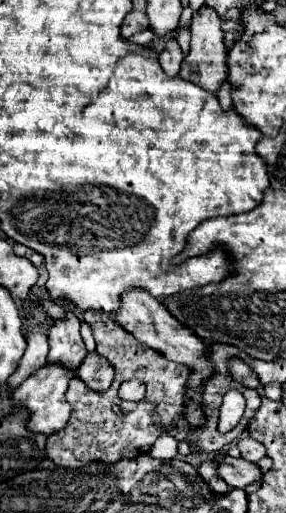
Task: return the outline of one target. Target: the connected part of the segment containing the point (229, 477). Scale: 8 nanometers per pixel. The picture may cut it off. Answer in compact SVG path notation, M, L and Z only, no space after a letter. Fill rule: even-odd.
M226 457L222 463L220 463L220 469L218 469L220 477L228 483L230 489L244 489L248 487L250 483L256 483L256 481L262 481L262 469L256 465L256 463L250 463L246 459L234 459L234 457Z

